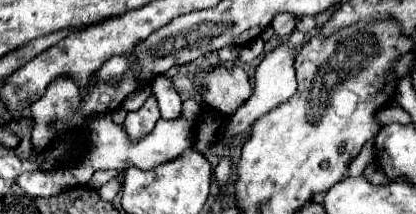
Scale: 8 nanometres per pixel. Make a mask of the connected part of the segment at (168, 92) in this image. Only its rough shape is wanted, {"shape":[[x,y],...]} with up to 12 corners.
{"shape":[[165,76],[155,78],[153,94],[163,120],[179,118],[181,96]]}

